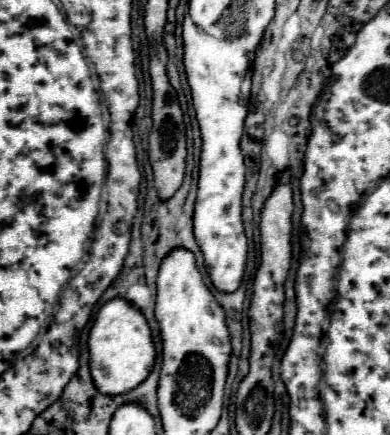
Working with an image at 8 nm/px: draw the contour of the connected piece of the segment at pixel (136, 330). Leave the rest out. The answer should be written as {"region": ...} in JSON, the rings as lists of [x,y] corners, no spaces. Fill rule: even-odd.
{"region":[[[111,299],[99,309],[95,323],[89,331],[87,345],[91,379],[95,379],[95,387],[99,387],[103,395],[123,395],[135,389],[139,383],[143,383],[143,379],[147,379],[155,363],[151,329],[143,313],[125,299]]]}

